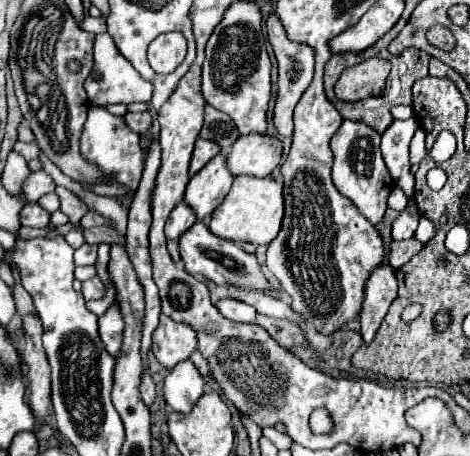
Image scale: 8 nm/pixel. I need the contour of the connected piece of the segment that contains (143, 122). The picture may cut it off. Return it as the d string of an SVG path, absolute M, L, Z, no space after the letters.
M128 112L124 116L124 122L126 122L126 126L130 130L134 130L140 136L148 134L148 130L152 128L152 116L148 112L144 112L144 114L132 114L132 112Z

